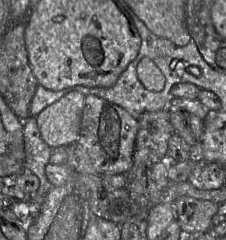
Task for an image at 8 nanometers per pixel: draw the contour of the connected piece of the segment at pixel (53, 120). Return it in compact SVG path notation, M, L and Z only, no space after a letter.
M70 91L35 117L41 138L51 148L77 142L84 99L82 93Z

